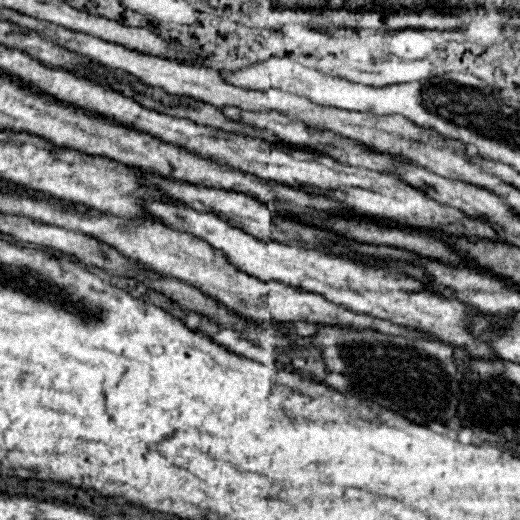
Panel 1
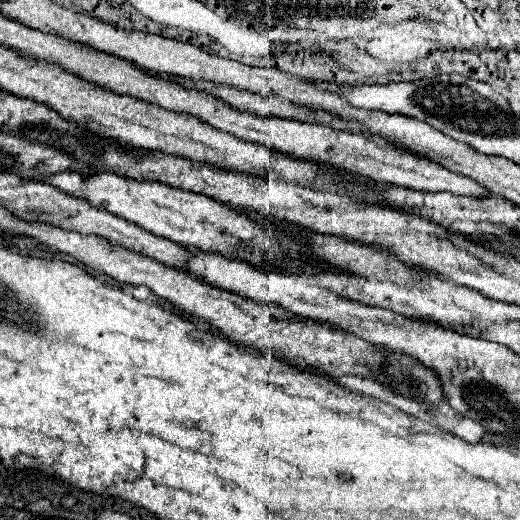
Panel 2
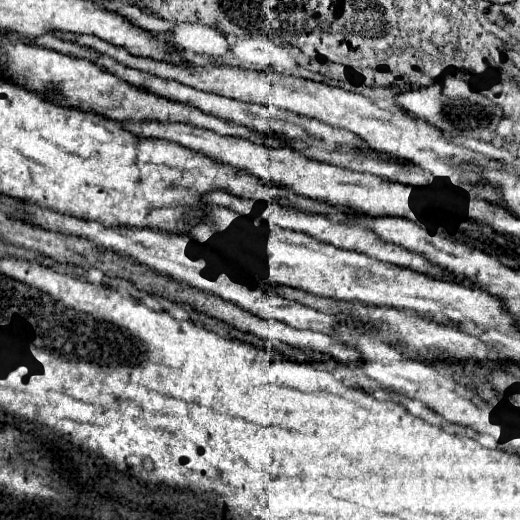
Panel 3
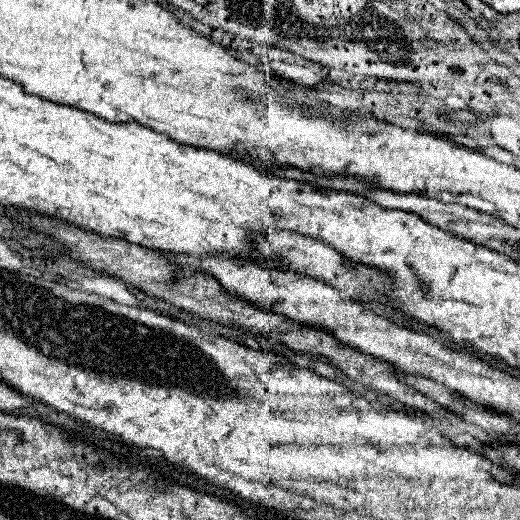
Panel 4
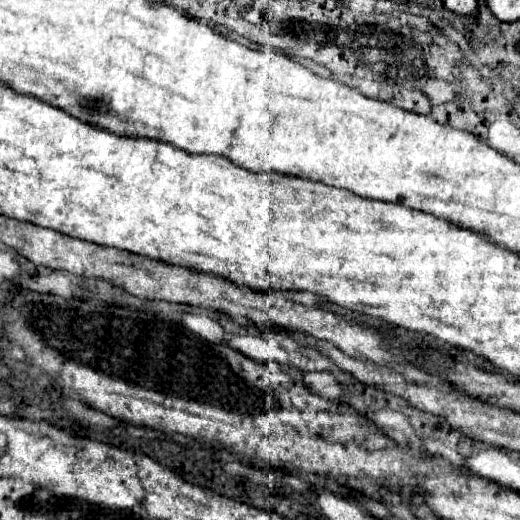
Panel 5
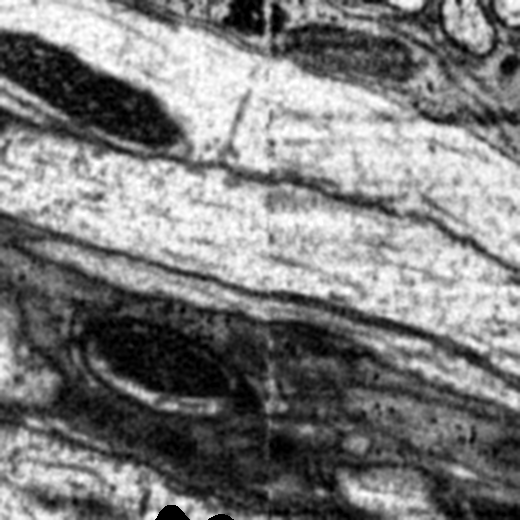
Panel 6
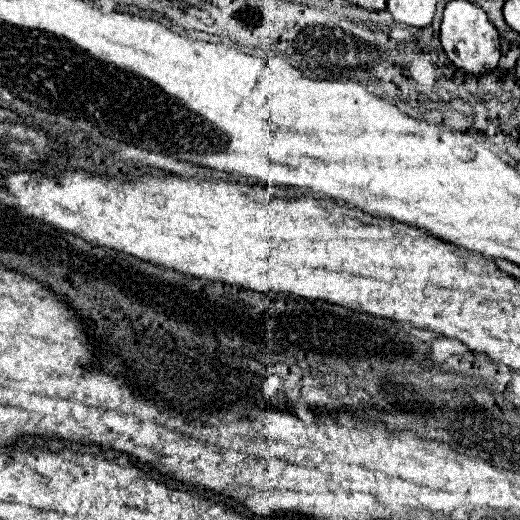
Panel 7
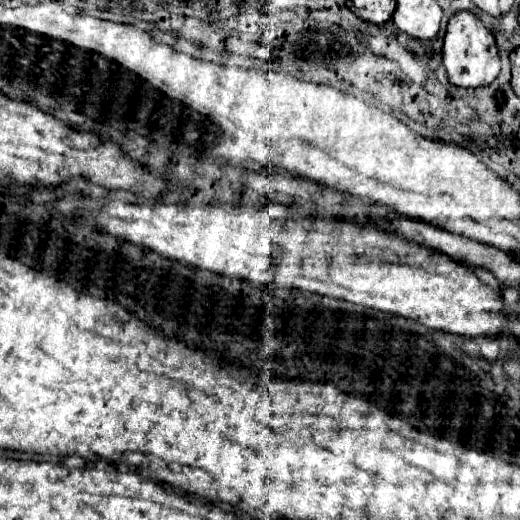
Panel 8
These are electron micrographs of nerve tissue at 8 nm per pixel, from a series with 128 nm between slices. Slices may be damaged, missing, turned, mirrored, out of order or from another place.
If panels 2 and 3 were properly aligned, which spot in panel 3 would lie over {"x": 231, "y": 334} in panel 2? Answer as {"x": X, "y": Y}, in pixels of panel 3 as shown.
{"x": 231, "y": 334}

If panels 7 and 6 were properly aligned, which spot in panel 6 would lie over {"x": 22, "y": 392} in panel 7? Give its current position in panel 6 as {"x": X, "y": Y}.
{"x": 22, "y": 392}

